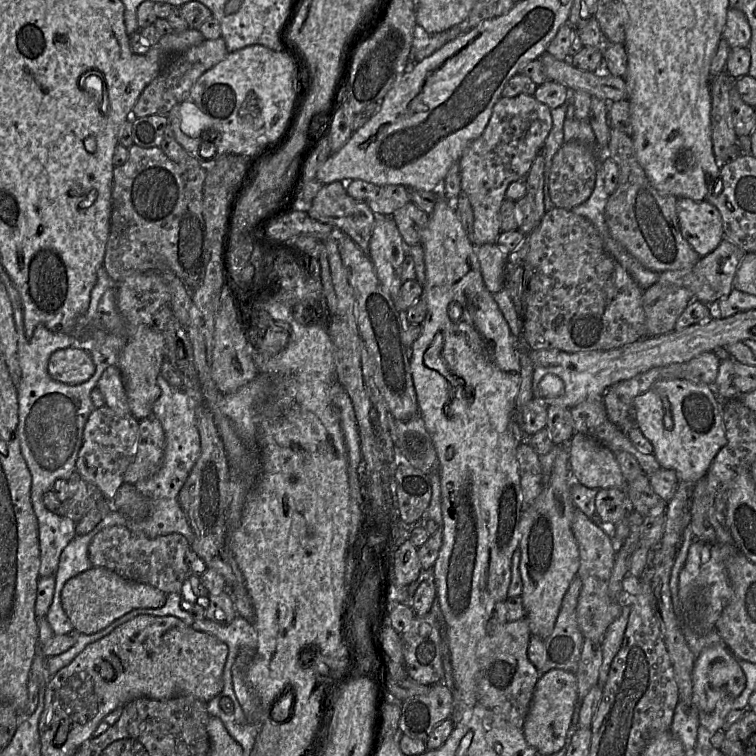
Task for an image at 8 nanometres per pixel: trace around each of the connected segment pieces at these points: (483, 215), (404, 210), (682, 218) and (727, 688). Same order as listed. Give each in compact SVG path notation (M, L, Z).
M519 94L516 97L501 97L493 107L489 122L477 139L471 142L461 156L461 192L469 199L474 213L474 243L476 246L493 244L500 235L500 207L508 186L525 178L530 171L537 154L542 150L552 128L551 109L536 100L534 96Z
M408 202L397 209L391 217L408 246L422 244L423 232L427 228L430 218L428 213L414 203Z
M678 199L677 216L683 238L700 257L712 253L725 238L721 215L707 200Z
M722 644L707 647L695 658L692 669L692 703L698 711L712 712L743 691L746 678L738 659Z

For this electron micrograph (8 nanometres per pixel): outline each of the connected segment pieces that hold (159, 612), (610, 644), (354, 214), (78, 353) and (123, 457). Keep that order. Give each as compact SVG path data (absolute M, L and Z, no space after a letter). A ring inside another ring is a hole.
M170 593L167 594L167 599L164 606L160 608L140 608L132 610L131 612L123 615L119 619L115 620L105 629L91 635L83 634L84 638L92 638L94 642L102 639L120 625L130 621L139 615L154 615L154 616L174 616L182 620L186 625L192 626L195 621L191 614L182 608L182 593Z
M632 604L622 607L620 616L609 626L602 645L603 660L600 667L598 685L604 687L611 664L618 654L625 635Z
M346 182L324 184L313 198L308 215L347 234L364 252L368 251L375 213L366 201L357 201L346 191Z
M80 346L55 351L48 361L51 378L66 385L75 386L89 380L95 372L91 354Z
M103 406L91 412L84 427L83 445L76 461L76 471L95 485L105 500L112 502L124 483L124 474L133 462L139 440L139 421L131 414L119 416L109 407Z

